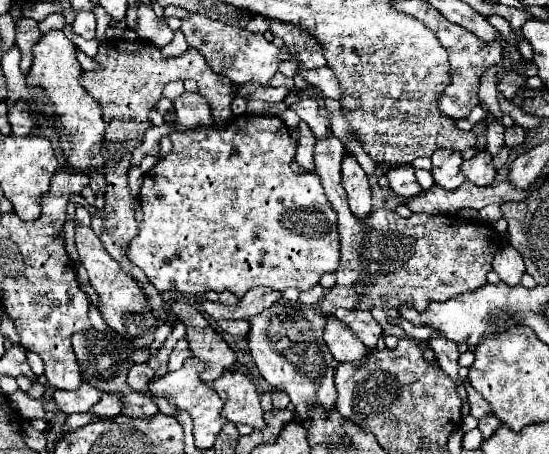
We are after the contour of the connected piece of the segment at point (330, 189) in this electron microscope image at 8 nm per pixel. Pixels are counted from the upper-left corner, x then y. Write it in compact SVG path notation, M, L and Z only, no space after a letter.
M335 136L331 140L317 140L315 174L321 178L325 194L339 216L341 236L337 282L321 300L323 314L333 314L337 308L395 308L401 312L401 306L413 306L417 312L425 312L433 300L449 300L487 284L485 276L491 272L493 256L499 250L499 234L493 226L469 222L453 214L413 214L411 218L401 218L387 208L379 208L365 218L355 218L341 186L343 158L345 148Z

